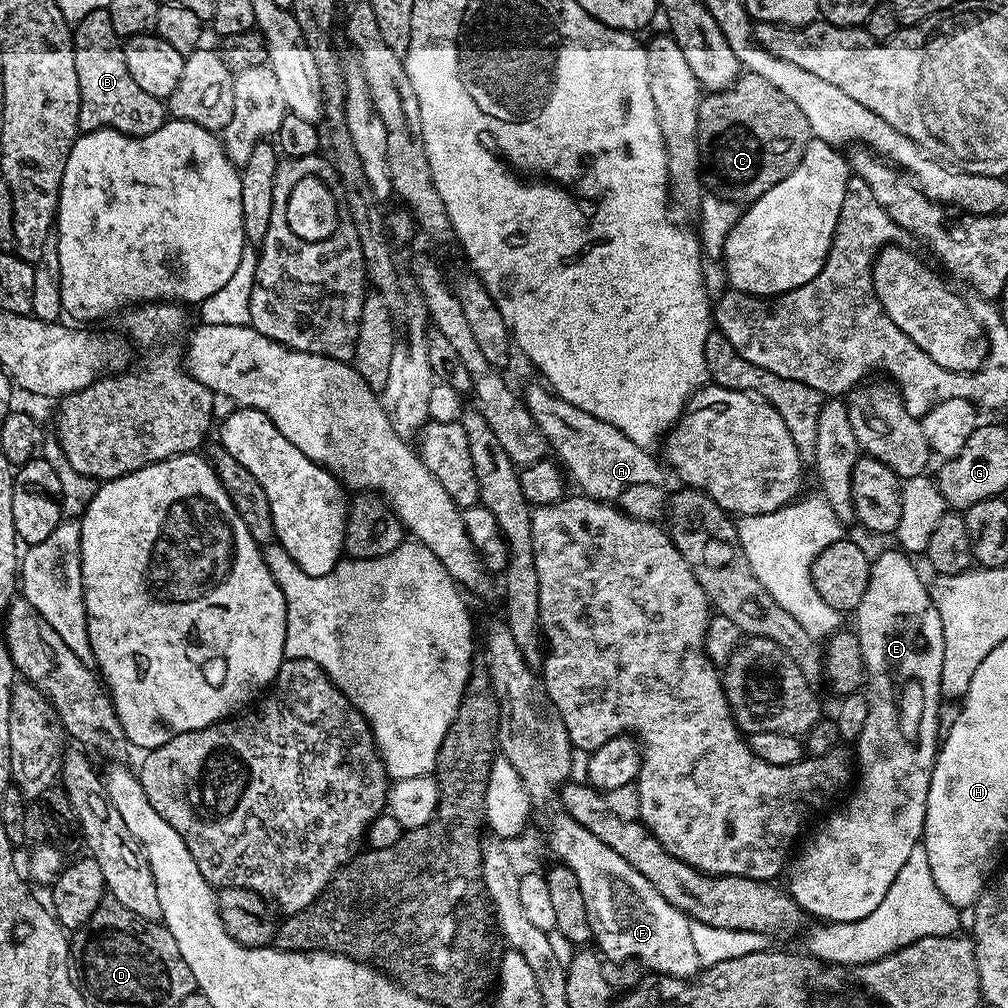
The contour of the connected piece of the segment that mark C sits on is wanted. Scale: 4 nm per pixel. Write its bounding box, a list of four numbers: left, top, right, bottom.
[698,71,813,206]

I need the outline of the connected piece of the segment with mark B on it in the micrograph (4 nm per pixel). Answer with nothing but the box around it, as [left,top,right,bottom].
[75,8,166,136]

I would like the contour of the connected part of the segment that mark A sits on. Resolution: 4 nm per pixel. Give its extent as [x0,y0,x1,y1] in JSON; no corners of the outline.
[522,384,670,522]

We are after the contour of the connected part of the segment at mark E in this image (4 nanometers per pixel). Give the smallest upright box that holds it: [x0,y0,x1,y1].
[786,550,944,924]

